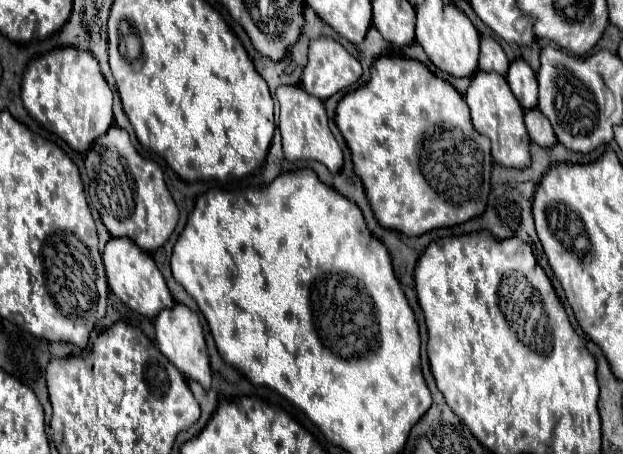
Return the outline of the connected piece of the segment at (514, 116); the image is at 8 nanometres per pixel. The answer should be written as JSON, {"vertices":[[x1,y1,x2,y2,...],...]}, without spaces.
{"vertices":[[476,72,472,76,472,82,468,86,464,100,470,108,474,128,490,138,494,162,498,162,502,166,518,168,518,170,528,168,528,164,530,164,530,148,528,148,530,136,524,126,524,110,520,108,518,100,512,96,506,78,496,72]]}

